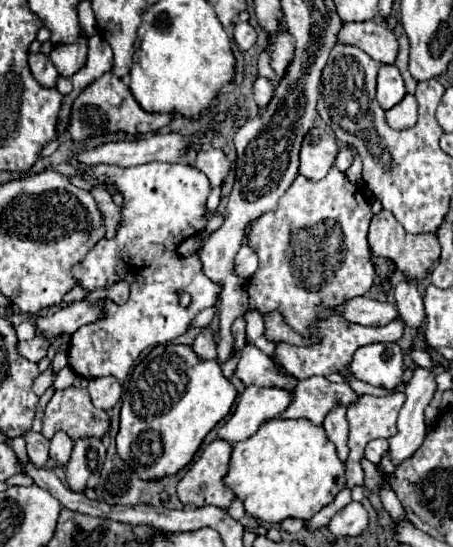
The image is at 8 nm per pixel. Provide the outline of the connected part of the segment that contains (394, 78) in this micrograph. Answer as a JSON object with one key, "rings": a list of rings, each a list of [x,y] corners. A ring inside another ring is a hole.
{"rings":[[[382,65],[378,71],[378,103],[382,109],[392,109],[406,95],[404,79],[396,65]]]}

